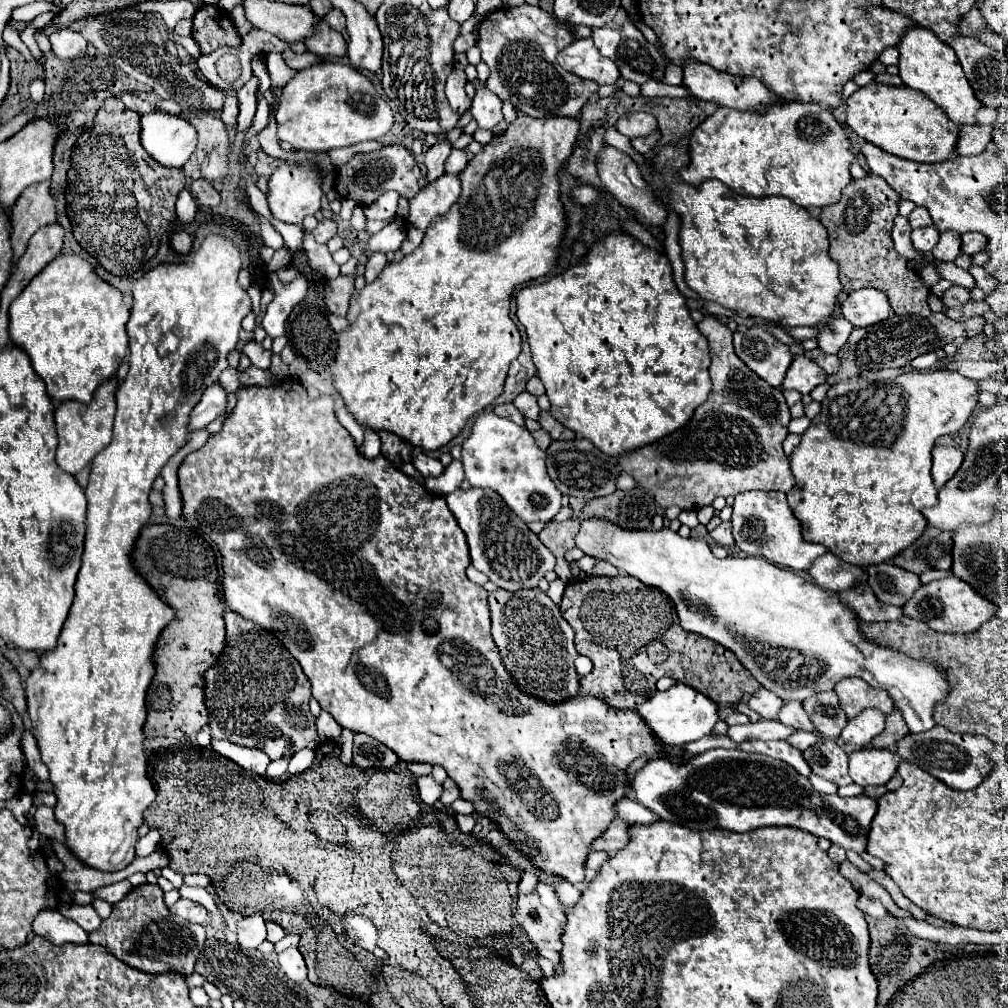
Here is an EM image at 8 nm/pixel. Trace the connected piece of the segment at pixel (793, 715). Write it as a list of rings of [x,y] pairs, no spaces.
[[[789,701],[783,705],[781,713],[779,713],[779,721],[783,725],[789,725],[789,727],[795,727],[799,731],[815,731],[809,715],[805,713],[803,705],[799,701]]]

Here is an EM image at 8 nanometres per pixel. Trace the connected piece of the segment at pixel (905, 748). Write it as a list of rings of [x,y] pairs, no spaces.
[[[933,727],[927,733],[919,735],[907,735],[897,743],[897,753],[909,761],[927,771],[929,775],[943,781],[947,787],[955,791],[967,791],[979,787],[983,779],[989,775],[989,771],[1005,761],[1005,747],[989,741],[981,735],[963,735],[963,733],[951,733],[945,727]]]

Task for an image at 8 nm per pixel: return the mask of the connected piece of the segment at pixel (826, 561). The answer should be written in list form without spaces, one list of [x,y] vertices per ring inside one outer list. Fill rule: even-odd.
[[[829,551],[813,561],[813,565],[809,567],[809,575],[817,581],[819,587],[837,593],[851,589],[865,579],[865,573],[859,567],[845,563]]]

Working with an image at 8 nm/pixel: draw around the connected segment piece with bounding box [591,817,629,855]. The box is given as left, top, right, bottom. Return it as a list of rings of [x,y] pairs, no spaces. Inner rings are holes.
[[[615,817],[611,821],[611,827],[607,827],[607,831],[601,835],[601,839],[597,839],[597,843],[591,845],[593,851],[607,851],[609,855],[611,853],[617,853],[621,847],[627,845],[629,841],[629,835],[627,835],[627,823],[621,821],[619,817]]]

